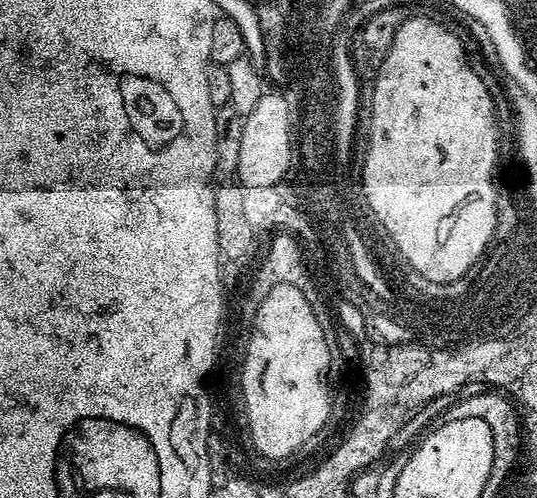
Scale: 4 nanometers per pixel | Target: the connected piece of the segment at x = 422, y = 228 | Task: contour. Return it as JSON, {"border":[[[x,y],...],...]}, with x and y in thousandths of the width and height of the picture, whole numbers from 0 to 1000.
{"border":[[[764,32],[758,34],[756,42],[745,48],[745,56],[730,80],[728,94],[723,96],[723,108],[717,120],[711,122],[711,135],[704,141],[693,171],[696,171],[696,191],[689,197],[689,271],[680,271],[680,303],[678,315],[672,319],[672,371],[676,384],[682,388],[685,410],[698,438],[706,450],[709,450],[713,464],[717,464],[721,472],[726,468],[726,478],[734,484],[734,492],[730,492],[732,500],[747,512],[750,524],[758,526],[775,548],[780,548],[786,556],[793,556],[797,564],[816,566],[838,566],[862,556],[892,532],[894,520],[907,508],[909,496],[924,472],[924,460],[920,460],[920,452],[927,446],[927,406],[920,400],[920,331],[927,325],[927,261],[920,255],[920,221],[924,221],[924,207],[914,201],[912,187],[901,177],[894,153],[886,153],[886,145],[875,133],[875,116],[872,114],[872,106],[868,108],[866,96],[860,94],[858,80],[853,78],[834,54],[821,52],[819,46],[806,44],[801,36],[771,36],[771,32]]]}

